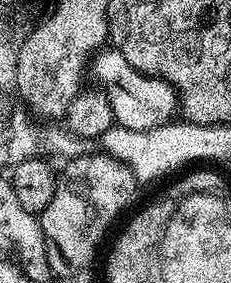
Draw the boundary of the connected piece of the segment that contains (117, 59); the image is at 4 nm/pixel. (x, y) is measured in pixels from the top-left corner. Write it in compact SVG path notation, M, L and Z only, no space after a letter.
M104 50L94 61L94 72L104 76L102 87L108 93L112 107L113 121L121 128L130 130L146 130L169 123L178 112L178 93L172 85L157 76L147 76L145 72L134 70L126 58L115 50Z

